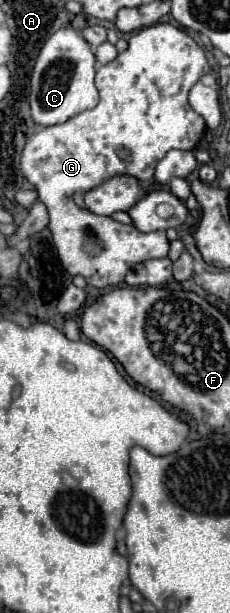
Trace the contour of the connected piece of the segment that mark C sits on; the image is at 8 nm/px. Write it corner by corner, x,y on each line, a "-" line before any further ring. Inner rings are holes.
75,29
55,31
41,47
31,73
29,107
31,119
41,127
65,123
69,117
93,109
99,103
99,93
93,83
95,55
91,45

